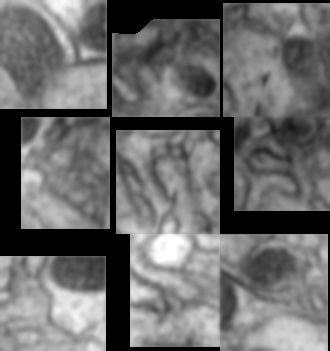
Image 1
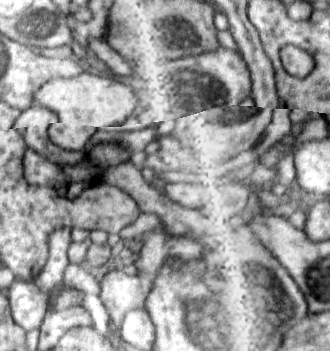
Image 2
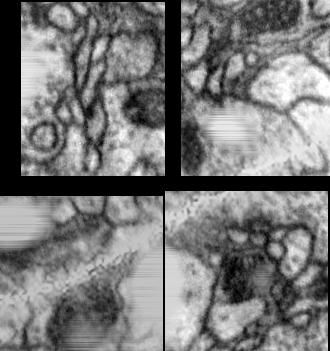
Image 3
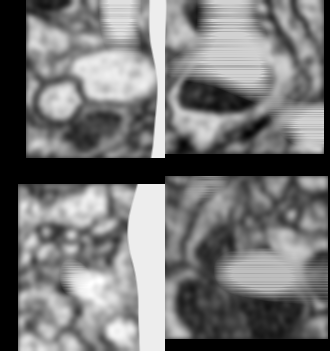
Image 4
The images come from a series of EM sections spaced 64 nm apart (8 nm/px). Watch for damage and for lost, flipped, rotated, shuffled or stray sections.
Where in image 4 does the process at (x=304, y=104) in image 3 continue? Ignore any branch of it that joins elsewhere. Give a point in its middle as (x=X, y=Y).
(x=58, y=102)

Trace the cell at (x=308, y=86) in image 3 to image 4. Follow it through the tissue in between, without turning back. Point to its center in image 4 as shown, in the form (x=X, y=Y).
(x=123, y=76)

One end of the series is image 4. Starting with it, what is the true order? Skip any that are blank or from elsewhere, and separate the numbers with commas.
4, 2, 1, 3

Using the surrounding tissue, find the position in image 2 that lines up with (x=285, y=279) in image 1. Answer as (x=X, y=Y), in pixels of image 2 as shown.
(x=60, y=37)

